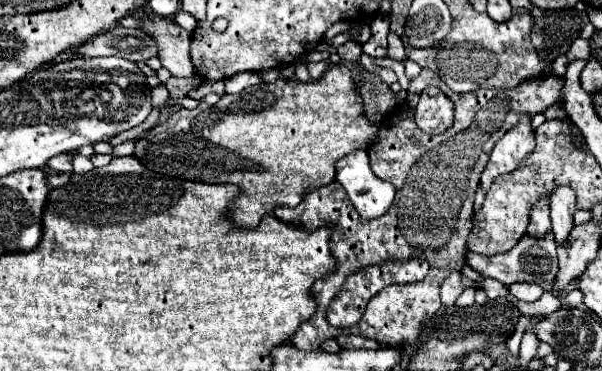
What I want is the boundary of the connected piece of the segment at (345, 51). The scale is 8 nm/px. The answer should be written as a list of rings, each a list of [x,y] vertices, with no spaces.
[[[347,41],[345,45],[337,47],[337,55],[343,59],[343,61],[351,61],[351,63],[357,63],[359,61],[359,55],[361,55],[361,45],[355,43],[355,41]]]

